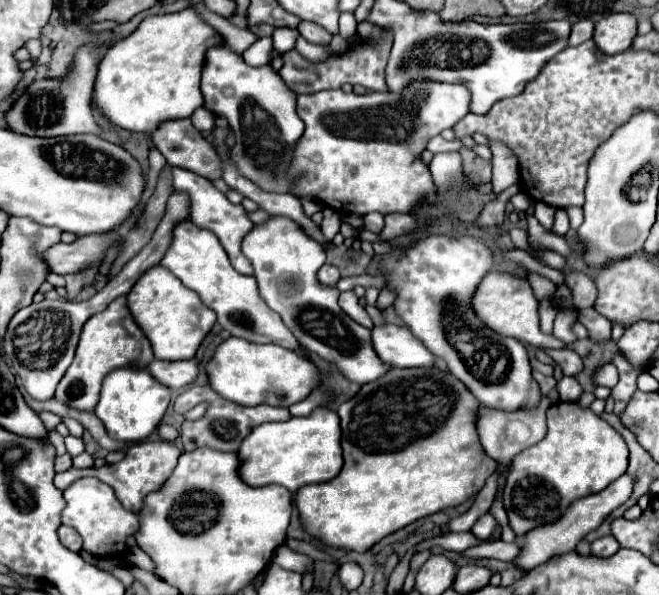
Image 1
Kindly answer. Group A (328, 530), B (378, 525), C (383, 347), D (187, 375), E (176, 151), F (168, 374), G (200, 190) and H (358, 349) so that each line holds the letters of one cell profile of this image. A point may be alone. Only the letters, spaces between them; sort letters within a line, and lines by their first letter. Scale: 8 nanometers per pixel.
A B
C
D F
E
G
H

